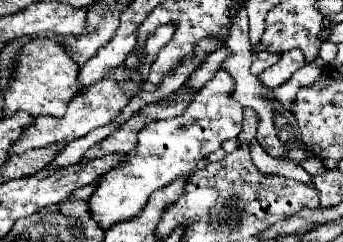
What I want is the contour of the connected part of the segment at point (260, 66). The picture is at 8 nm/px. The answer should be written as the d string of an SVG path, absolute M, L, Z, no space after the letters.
M256 52L254 56L252 56L252 74L260 74L260 72L264 72L266 68L270 68L270 66L274 66L276 62L278 62L280 58L276 56L276 54L270 54L270 52Z

